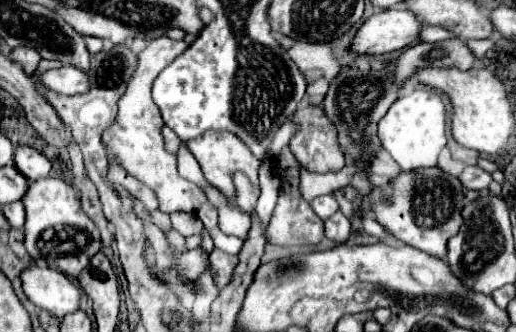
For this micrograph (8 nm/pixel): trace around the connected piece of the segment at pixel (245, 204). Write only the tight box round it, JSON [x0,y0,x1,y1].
[229,174,259,212]

